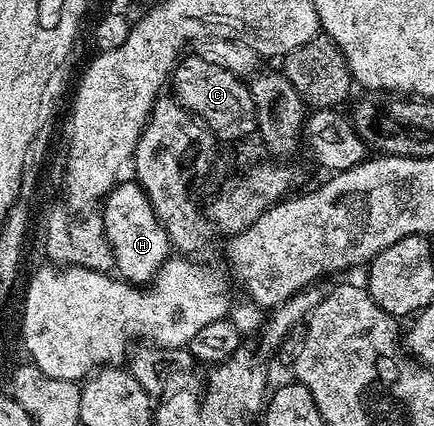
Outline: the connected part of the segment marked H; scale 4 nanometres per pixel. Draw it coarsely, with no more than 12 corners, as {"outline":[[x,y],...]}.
{"outline":[[138,182],[102,200],[118,278],[147,285],[173,248]]}

